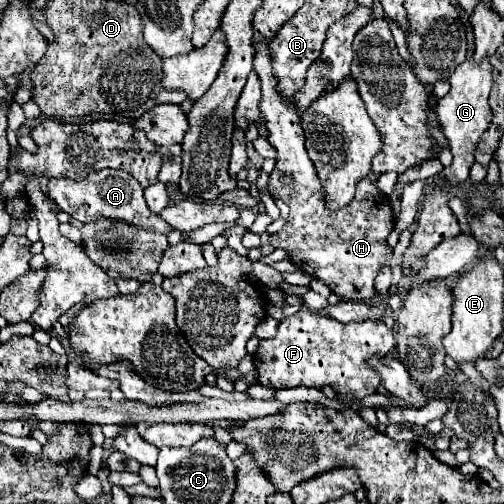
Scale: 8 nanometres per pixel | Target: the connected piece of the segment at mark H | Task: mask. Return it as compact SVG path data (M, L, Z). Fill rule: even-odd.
M255 44L255 50L257 54L253 60L253 68L261 78L263 88L261 110L265 128L269 132L267 140L277 150L275 170L269 176L269 192L273 198L281 198L289 206L287 224L277 234L271 234L269 242L273 248L285 250L289 254L289 260L299 270L323 280L339 298L351 302L367 300L375 294L373 280L379 274L381 264L385 262L389 250L387 236L395 226L389 200L377 190L377 186L369 178L365 178L357 186L357 194L347 208L341 208L337 212L325 212L321 186L317 184L317 172L305 152L301 120L297 120L297 116L289 112L289 104L281 104L281 100L277 100L277 92L273 92L267 44Z

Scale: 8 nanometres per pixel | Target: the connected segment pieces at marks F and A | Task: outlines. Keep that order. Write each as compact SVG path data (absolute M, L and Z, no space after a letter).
M303 308L291 316L283 318L277 326L277 334L271 340L261 340L259 348L253 354L255 370L257 370L257 380L259 384L275 390L283 388L297 388L297 386L307 386L307 388L317 388L321 390L323 386L331 386L339 396L347 400L363 400L369 394L375 394L379 390L379 380L365 368L365 360L369 356L375 356L377 350L393 350L395 348L395 332L387 328L383 322L371 322L365 320L363 324L341 324L333 318L309 314Z
M109 168L109 170L93 172L81 182L49 180L49 194L63 212L67 212L71 218L83 224L95 222L99 218L111 218L111 220L123 220L127 224L133 224L145 230L167 234L167 224L161 220L161 216L149 212L143 198L143 188L141 184L137 184L137 180L133 180L133 176L129 176L129 172Z

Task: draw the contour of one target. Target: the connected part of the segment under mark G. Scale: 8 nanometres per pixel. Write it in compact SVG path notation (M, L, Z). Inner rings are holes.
M467 58L465 64L455 68L455 72L449 78L449 84L451 84L451 90L449 90L447 96L443 96L437 102L435 114L437 114L437 120L439 120L439 128L441 128L441 132L447 138L447 144L451 148L453 162L449 166L445 166L433 180L427 180L427 182L441 180L441 182L447 182L451 186L459 186L469 178L469 168L475 162L473 152L477 148L479 136L489 128L491 118L493 118L491 108L487 104L489 90L491 90L491 84L493 84L489 60L485 60L485 64L473 64L473 58Z

